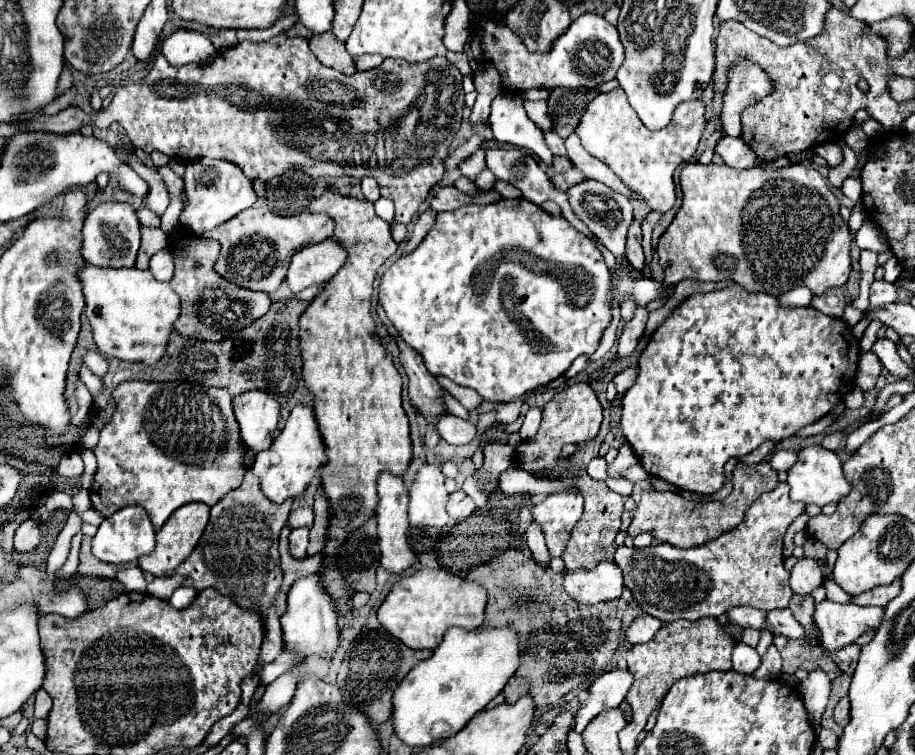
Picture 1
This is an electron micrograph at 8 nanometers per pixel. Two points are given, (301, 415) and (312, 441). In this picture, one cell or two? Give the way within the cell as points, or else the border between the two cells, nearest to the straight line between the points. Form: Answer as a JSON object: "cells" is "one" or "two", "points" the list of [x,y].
{"cells":"one","points":[[304,429]]}

